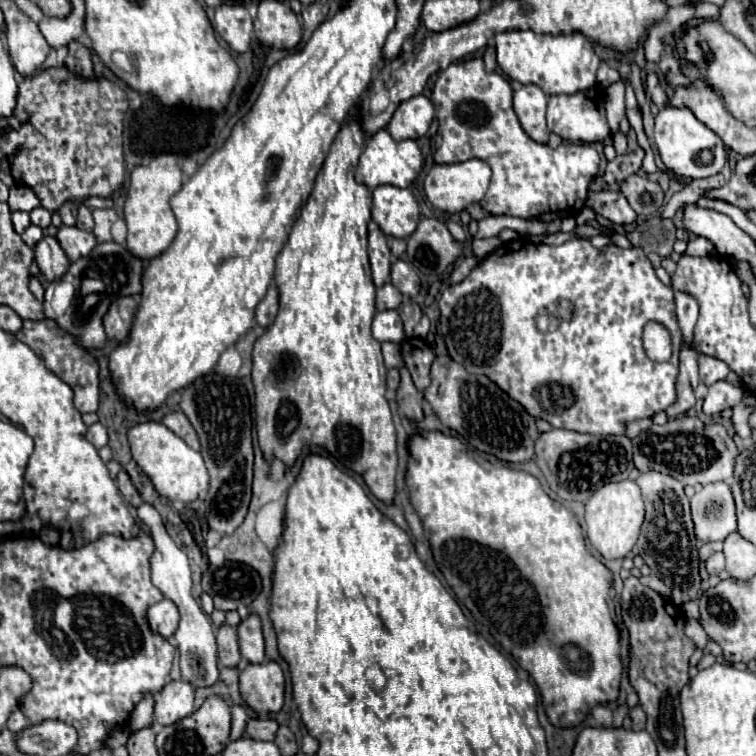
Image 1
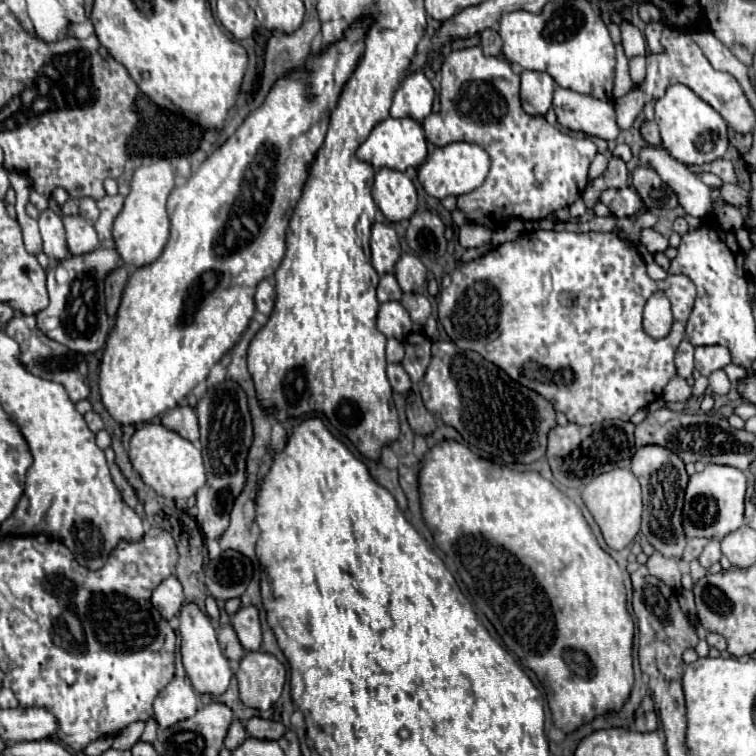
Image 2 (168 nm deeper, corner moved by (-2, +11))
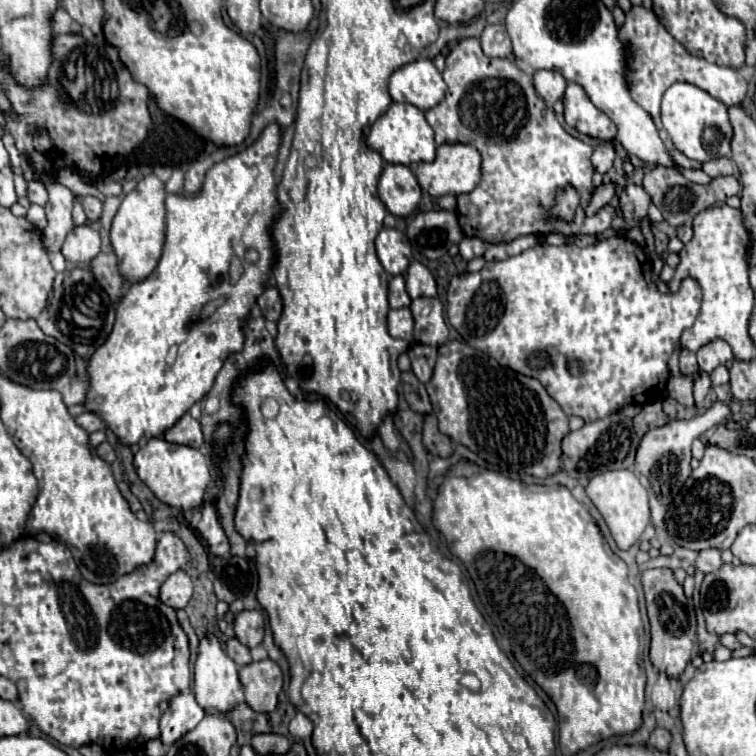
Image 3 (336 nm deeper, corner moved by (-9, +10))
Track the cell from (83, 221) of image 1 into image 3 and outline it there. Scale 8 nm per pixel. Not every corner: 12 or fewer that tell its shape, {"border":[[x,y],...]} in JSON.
{"border":[[94,196],[82,198],[88,220],[98,222],[102,202]]}

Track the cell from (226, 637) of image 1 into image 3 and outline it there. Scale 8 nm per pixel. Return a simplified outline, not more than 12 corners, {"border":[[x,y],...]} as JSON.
{"border":[[236,638],[226,642],[228,654],[238,666],[252,662],[250,650]]}

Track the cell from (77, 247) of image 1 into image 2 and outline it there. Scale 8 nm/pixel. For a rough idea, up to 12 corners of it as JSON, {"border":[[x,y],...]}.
{"border":[[63,217],[71,255],[91,253],[99,239],[93,223]]}

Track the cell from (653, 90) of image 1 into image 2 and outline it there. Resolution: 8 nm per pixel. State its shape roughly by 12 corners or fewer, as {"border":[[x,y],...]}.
{"border":[[667,27],[647,75],[615,101],[627,131],[651,99],[683,83],[739,133],[755,111],[731,73],[713,69],[689,33]]}

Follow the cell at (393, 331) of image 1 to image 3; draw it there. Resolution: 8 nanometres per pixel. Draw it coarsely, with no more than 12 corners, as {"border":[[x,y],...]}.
{"border":[[410,308],[388,312],[388,332],[394,338],[414,342]]}

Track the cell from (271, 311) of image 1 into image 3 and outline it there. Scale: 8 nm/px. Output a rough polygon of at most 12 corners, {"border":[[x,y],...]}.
{"border":[[268,286],[258,298],[266,320],[278,322],[282,298],[276,286]]}

